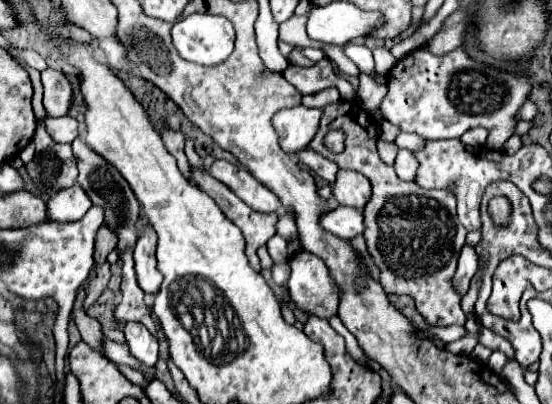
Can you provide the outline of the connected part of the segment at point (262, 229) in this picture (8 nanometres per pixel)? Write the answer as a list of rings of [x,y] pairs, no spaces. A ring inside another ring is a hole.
[[[191,166],[191,180],[195,186],[205,190],[217,202],[221,212],[243,232],[247,242],[245,252],[249,264],[259,272],[261,266],[255,252],[259,246],[267,244],[267,240],[277,232],[275,228],[277,214],[259,214],[251,210],[247,204],[243,204],[243,200],[233,196],[233,192],[229,192],[229,188],[225,188],[225,184],[221,184],[219,180],[215,180],[207,170],[199,170]]]

